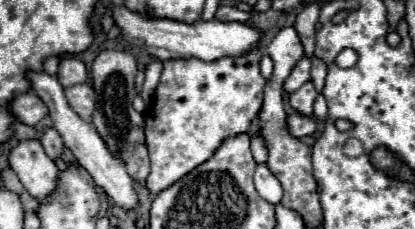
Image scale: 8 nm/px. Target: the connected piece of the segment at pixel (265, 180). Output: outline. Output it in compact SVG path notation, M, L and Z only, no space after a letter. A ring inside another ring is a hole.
M260 164L256 168L256 174L254 174L254 186L258 190L258 194L272 202L272 204L278 204L282 200L282 184L276 180L276 176L272 176L272 172L268 172L268 166L266 164Z

